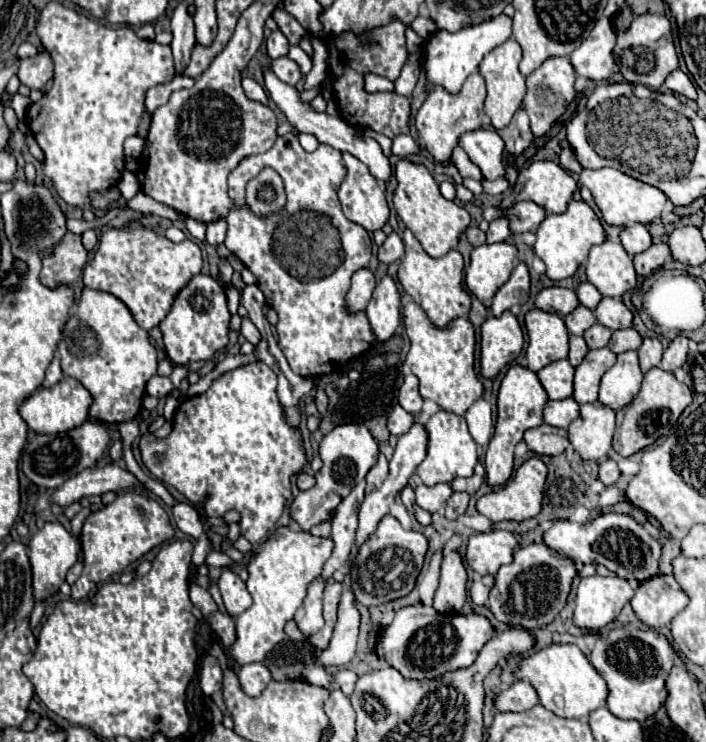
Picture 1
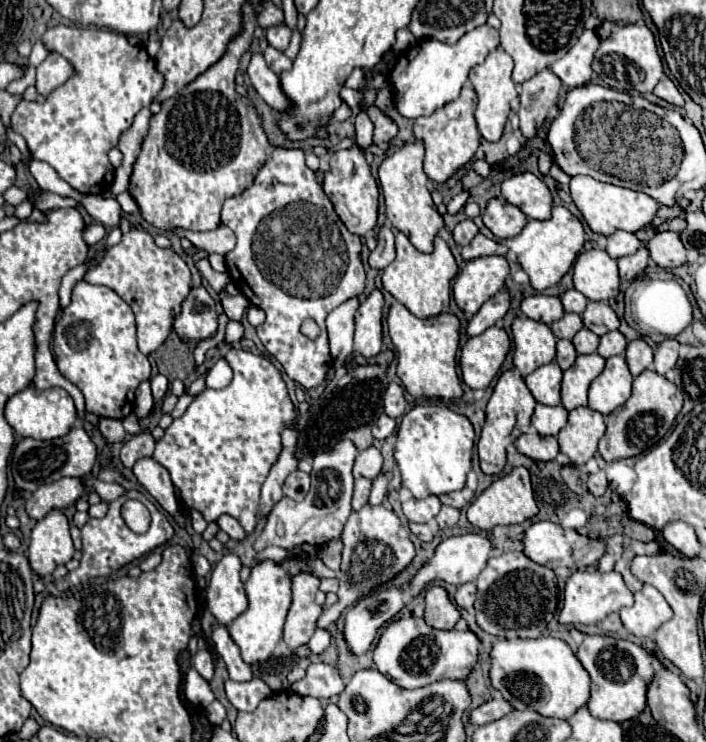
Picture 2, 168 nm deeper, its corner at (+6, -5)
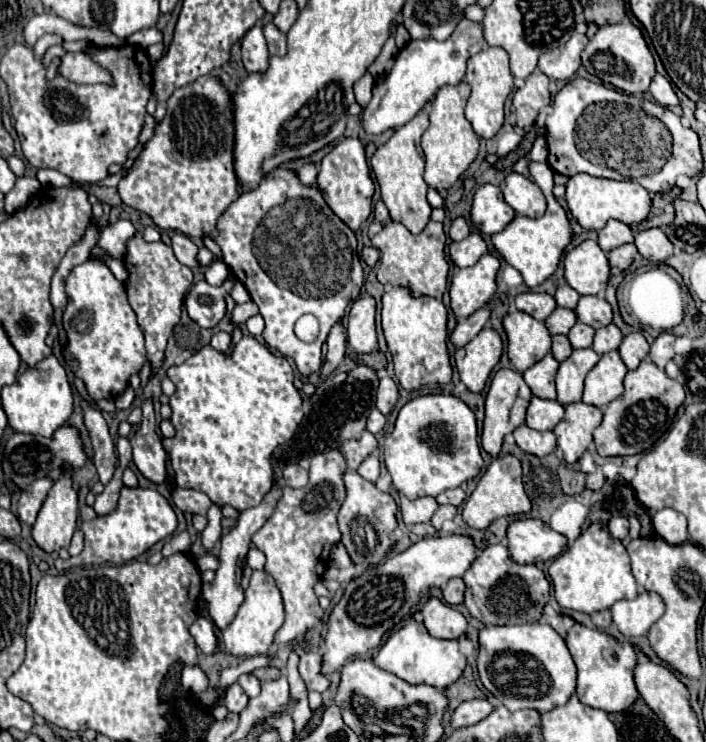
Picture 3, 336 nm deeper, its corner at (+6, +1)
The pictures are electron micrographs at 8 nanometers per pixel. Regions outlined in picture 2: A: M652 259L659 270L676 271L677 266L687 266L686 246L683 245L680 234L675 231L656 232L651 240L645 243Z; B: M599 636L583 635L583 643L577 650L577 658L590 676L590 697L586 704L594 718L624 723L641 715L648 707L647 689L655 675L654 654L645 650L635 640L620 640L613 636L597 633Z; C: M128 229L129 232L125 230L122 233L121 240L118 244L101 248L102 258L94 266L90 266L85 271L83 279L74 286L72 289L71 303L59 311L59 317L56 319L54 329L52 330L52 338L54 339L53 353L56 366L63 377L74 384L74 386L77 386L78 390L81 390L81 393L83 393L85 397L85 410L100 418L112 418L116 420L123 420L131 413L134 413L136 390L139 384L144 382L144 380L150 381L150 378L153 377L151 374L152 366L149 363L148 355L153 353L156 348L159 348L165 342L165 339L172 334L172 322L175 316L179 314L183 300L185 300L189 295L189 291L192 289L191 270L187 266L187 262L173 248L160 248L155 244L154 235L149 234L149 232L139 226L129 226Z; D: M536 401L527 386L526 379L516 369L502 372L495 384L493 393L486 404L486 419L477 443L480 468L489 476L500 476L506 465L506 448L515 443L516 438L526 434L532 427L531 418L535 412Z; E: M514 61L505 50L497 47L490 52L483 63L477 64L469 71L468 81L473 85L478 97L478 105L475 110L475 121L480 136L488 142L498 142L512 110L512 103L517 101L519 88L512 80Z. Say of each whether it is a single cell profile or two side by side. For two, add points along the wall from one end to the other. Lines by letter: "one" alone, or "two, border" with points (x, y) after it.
A: one
B: one
C: two, border (82, 280), (110, 287), (130, 308), (135, 320), (137, 347), (142, 353), (147, 355)
D: one
E: one

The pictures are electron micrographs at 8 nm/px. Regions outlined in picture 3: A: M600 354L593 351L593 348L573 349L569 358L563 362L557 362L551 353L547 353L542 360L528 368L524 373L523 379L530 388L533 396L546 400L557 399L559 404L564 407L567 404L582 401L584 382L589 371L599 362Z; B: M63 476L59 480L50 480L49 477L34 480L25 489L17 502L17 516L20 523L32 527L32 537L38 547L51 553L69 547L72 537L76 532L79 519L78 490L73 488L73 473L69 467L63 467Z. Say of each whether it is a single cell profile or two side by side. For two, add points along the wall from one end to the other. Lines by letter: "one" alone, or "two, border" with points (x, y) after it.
A: two, border (560, 363), (554, 380), (556, 398)
B: two, border (54, 482), (48, 489), (32, 526)

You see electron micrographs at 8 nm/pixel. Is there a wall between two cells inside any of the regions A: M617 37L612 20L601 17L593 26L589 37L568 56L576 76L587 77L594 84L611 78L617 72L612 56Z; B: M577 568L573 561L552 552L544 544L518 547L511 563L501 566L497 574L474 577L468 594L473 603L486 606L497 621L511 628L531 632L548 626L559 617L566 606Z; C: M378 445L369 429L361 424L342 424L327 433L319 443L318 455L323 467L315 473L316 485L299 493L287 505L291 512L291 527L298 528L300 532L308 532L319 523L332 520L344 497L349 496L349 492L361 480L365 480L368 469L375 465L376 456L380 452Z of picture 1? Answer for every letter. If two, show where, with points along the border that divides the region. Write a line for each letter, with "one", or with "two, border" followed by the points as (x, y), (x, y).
A: one
B: two, border (494, 576), (493, 584), (484, 602), (485, 605)
C: one

